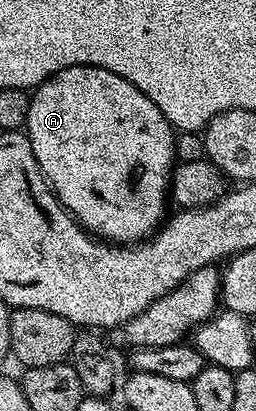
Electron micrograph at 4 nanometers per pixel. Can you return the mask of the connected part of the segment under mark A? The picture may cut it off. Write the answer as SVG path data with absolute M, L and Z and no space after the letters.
M69 67L64 69L45 79L40 86L33 88L24 134L30 138L32 153L36 157L36 165L40 165L44 177L50 182L50 188L53 189L55 197L66 206L67 211L74 216L74 220L86 228L91 235L115 245L133 245L142 242L143 239L150 238L162 226L168 215L166 203L168 204L170 177L176 166L174 157L176 131L166 120L164 113L160 113L160 109L156 109L156 105L152 105L152 101L148 101L148 97L144 97L144 93L140 93L140 89L136 89L136 85L124 81L124 77L120 77L108 69L100 69L99 67Z

